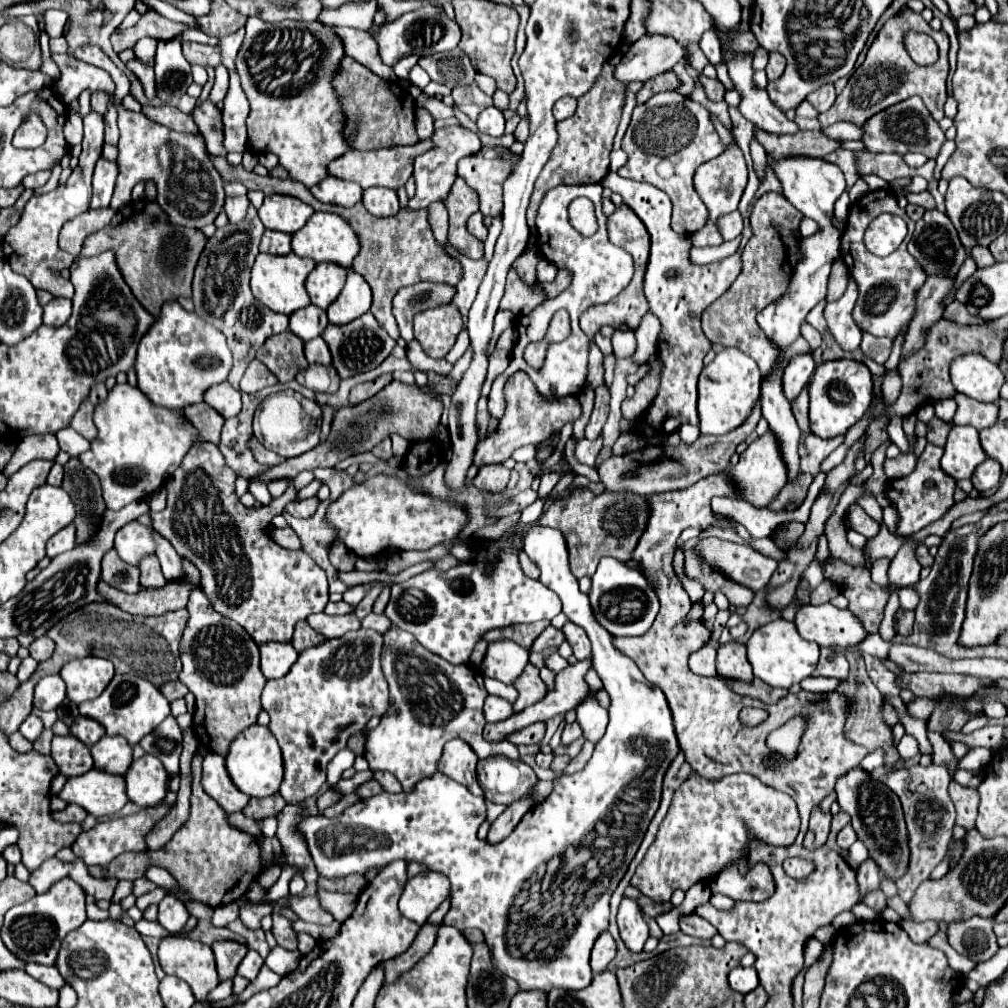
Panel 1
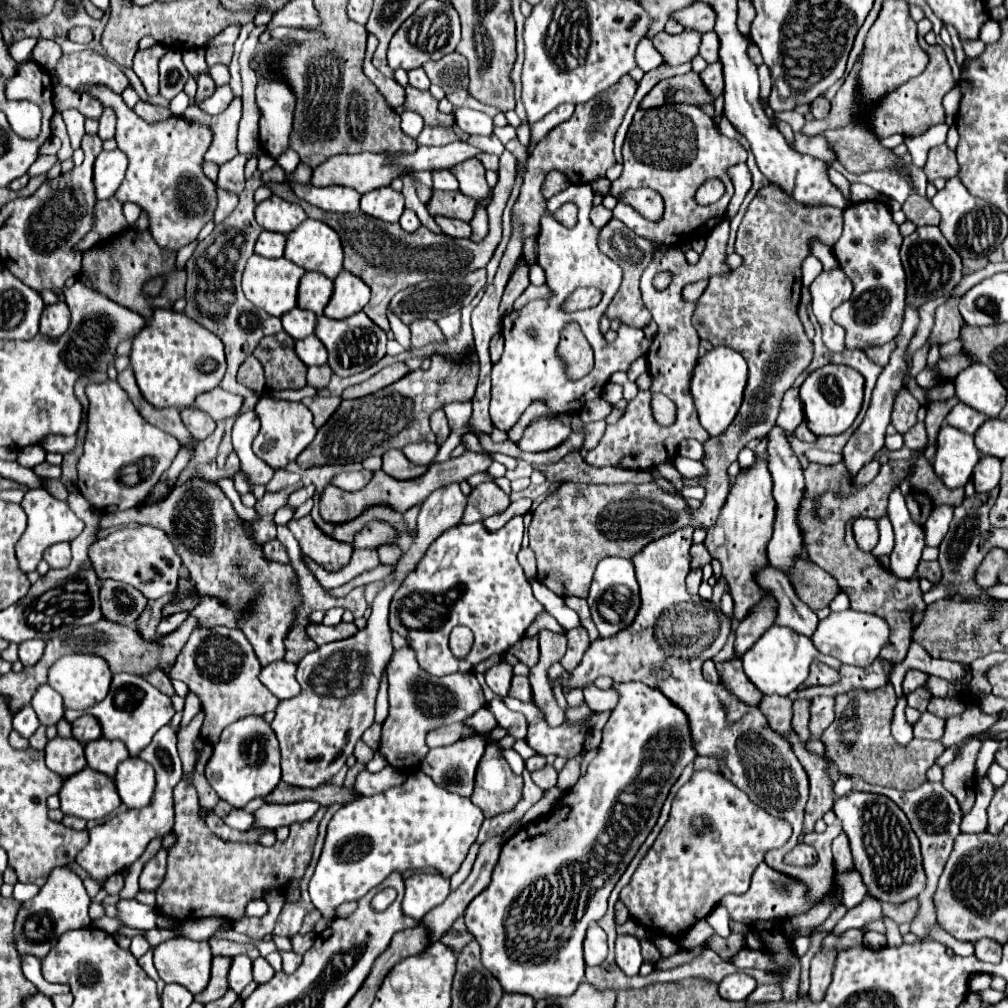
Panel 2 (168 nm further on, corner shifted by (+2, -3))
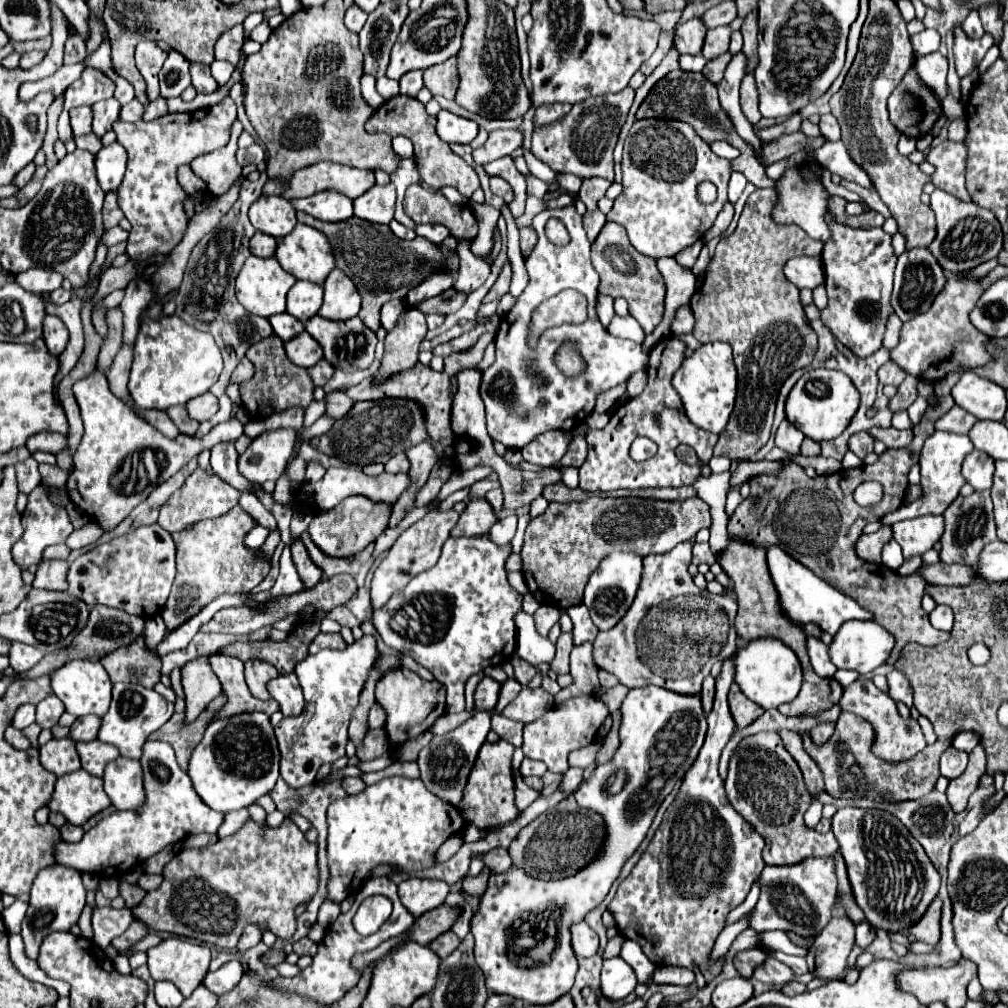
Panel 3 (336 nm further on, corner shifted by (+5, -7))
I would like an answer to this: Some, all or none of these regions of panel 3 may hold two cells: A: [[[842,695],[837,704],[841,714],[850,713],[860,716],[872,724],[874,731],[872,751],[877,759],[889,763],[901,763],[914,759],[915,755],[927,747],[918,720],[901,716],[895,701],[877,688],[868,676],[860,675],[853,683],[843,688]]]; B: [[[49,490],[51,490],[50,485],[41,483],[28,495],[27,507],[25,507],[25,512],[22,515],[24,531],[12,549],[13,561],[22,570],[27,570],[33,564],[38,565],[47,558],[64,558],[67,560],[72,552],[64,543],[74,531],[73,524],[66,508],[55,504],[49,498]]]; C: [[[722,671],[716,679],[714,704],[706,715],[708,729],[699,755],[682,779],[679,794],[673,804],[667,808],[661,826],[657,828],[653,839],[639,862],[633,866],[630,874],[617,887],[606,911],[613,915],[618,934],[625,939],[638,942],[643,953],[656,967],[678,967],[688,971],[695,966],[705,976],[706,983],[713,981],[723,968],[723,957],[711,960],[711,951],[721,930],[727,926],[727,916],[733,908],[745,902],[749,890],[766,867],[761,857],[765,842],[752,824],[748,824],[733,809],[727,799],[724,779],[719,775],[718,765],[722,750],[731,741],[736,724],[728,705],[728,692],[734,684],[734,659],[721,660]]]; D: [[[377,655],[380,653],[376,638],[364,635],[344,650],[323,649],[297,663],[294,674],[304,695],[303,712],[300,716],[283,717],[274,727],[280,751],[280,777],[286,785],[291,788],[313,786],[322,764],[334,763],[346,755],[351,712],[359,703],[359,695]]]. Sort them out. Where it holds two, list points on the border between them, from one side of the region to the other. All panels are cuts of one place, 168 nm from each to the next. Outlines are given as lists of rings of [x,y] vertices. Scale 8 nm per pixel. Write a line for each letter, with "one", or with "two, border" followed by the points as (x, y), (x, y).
A: one
B: two, border (63, 543), (49, 545), (42, 552), (41, 556), (43, 559)
C: one
D: one

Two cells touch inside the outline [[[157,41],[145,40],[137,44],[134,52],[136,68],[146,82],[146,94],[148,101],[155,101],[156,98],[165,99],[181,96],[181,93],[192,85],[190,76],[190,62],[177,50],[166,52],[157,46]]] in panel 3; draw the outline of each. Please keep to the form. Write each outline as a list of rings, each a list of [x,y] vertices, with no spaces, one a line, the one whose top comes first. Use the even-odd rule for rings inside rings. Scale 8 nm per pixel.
[[[145,40],[137,44],[134,52],[136,68],[146,82],[148,101],[155,101],[160,97],[158,75],[168,56],[168,52],[157,45],[157,41]]]
[[[170,50],[158,75],[160,97],[169,99],[181,96],[192,85],[190,62],[177,50]]]

